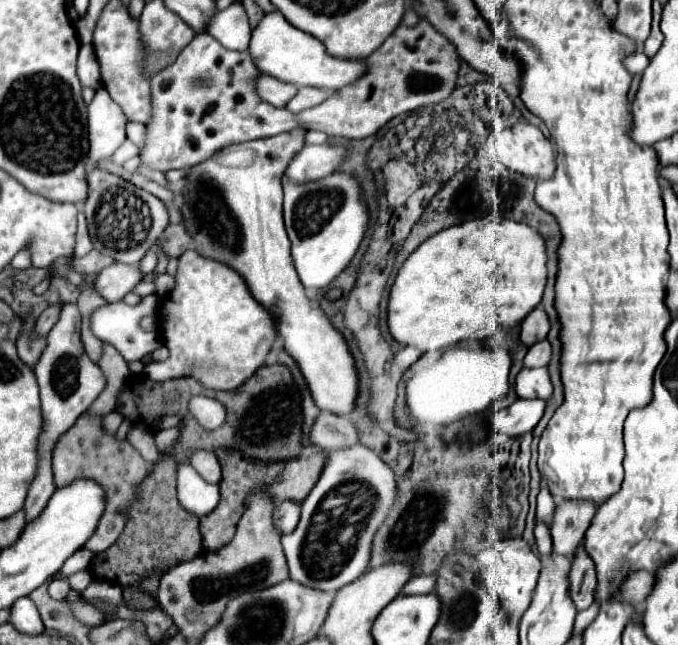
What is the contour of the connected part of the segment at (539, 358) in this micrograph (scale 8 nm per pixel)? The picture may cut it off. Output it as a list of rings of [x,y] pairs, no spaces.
[[[545,339],[545,341],[539,341],[535,345],[529,347],[527,355],[525,355],[525,367],[545,367],[551,359],[551,343]]]

